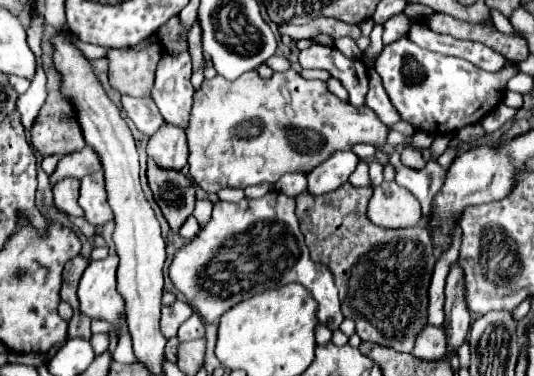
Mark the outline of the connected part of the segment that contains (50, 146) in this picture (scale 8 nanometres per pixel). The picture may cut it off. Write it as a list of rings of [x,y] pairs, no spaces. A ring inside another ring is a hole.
[[[50,28],[44,30],[44,36],[42,36],[42,68],[46,72],[46,92],[48,92],[48,98],[38,114],[38,118],[34,120],[34,126],[30,130],[30,136],[32,136],[32,146],[42,154],[42,156],[50,156],[50,154],[58,154],[58,156],[64,156],[64,154],[72,154],[72,152],[78,152],[86,146],[86,142],[82,140],[82,132],[80,132],[80,126],[74,118],[74,108],[70,106],[70,102],[64,100],[64,96],[60,94],[60,74],[56,72],[54,64],[52,64],[52,46],[48,42],[48,36],[50,36]]]

